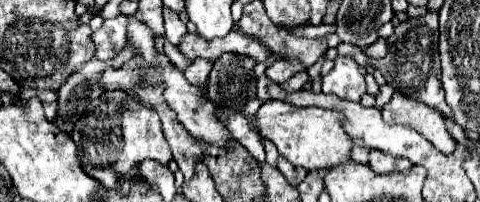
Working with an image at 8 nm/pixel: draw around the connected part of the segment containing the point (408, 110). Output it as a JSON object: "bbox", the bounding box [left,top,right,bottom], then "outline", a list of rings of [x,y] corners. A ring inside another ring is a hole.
{"bbox":[382,94,456,154],"outline":[[[394,94],[392,100],[382,108],[382,118],[388,124],[406,124],[432,142],[442,154],[450,154],[456,148],[456,142],[444,128],[442,114],[430,106],[424,106],[418,100]]]}

